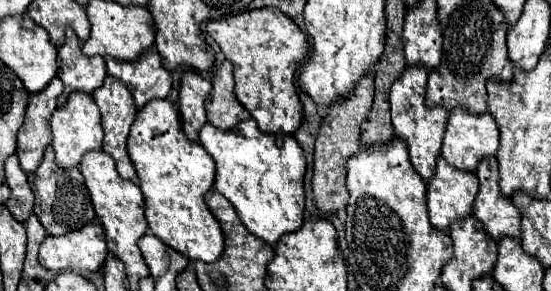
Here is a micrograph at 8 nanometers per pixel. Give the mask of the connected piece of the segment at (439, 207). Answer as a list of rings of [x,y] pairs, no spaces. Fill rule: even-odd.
[[[441,157],[437,161],[435,177],[427,183],[427,209],[431,225],[447,233],[451,223],[469,217],[477,187],[479,183],[475,175],[463,175],[463,171],[447,167]]]

